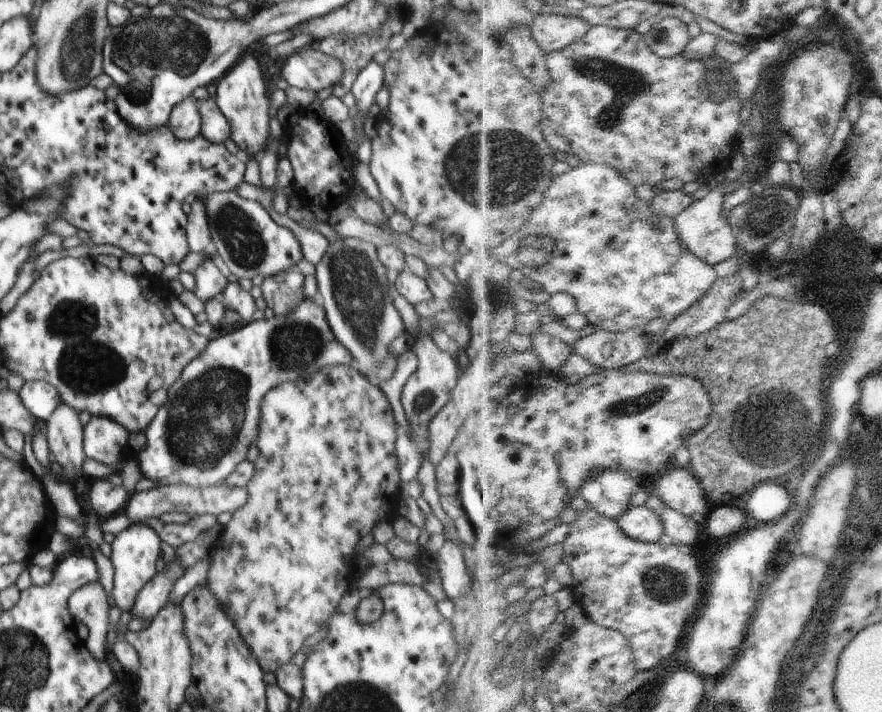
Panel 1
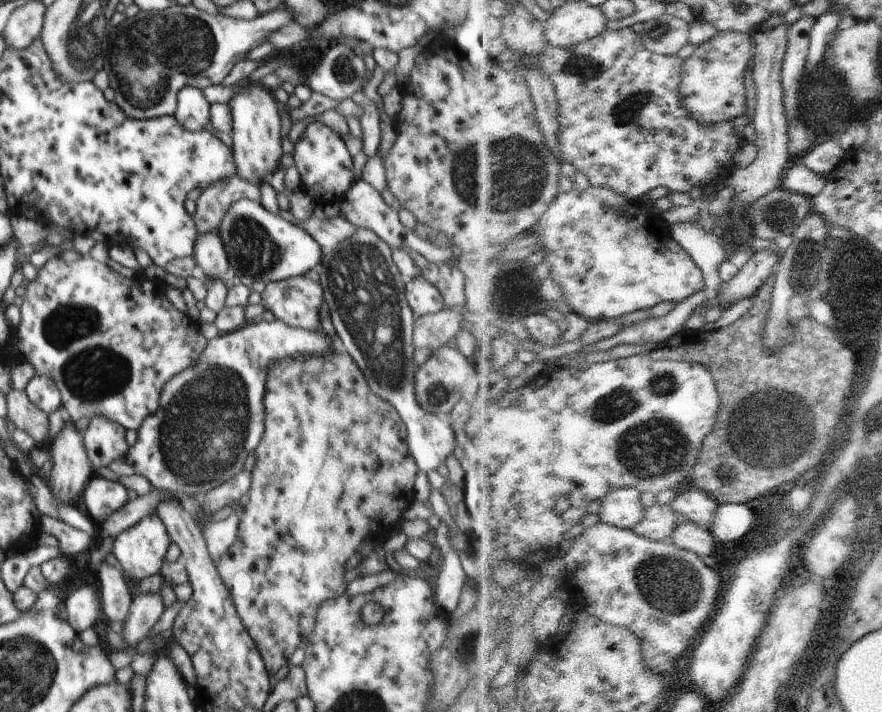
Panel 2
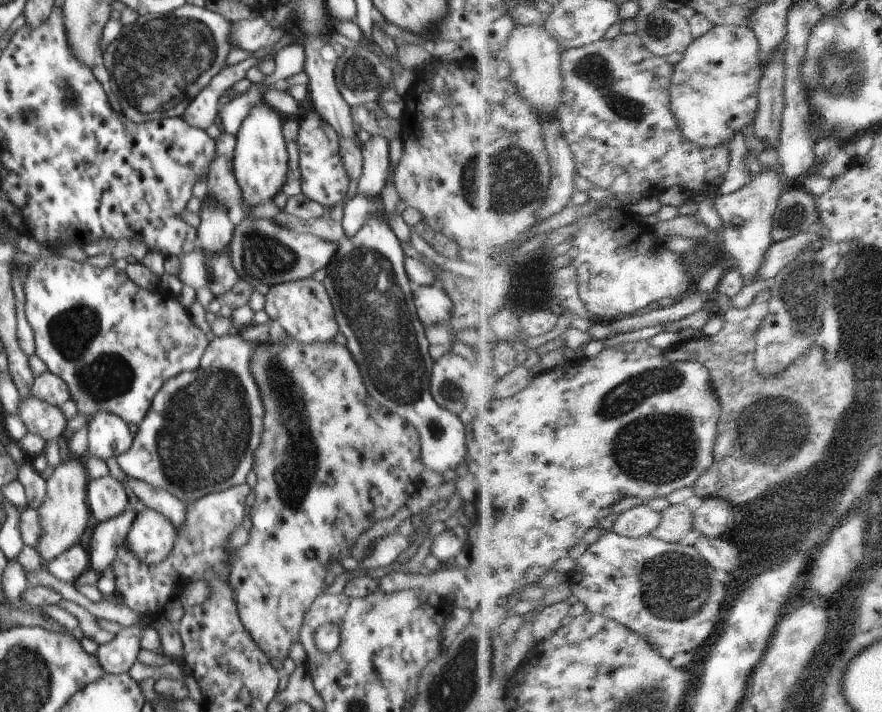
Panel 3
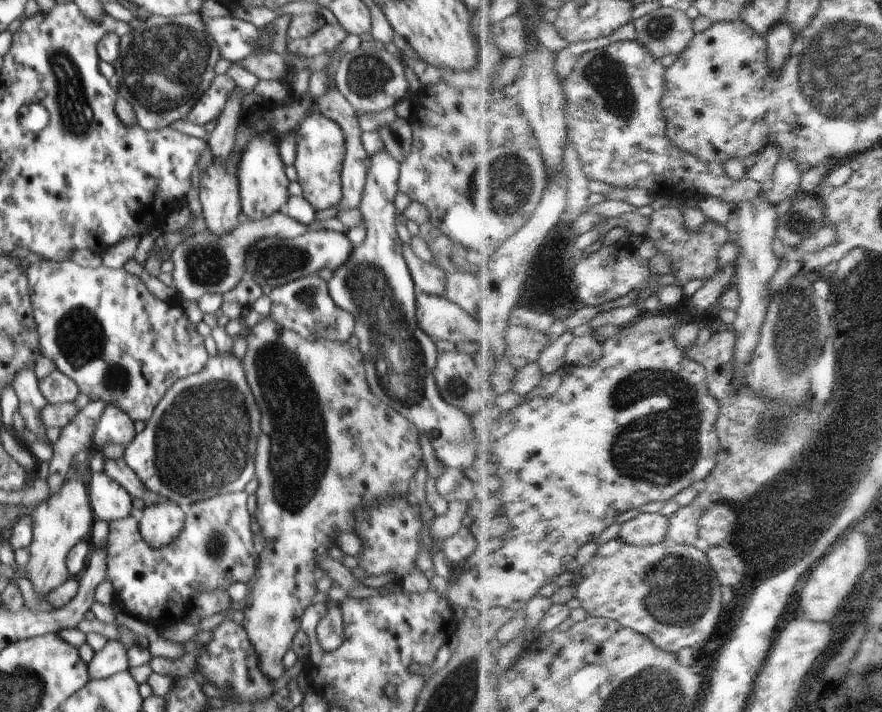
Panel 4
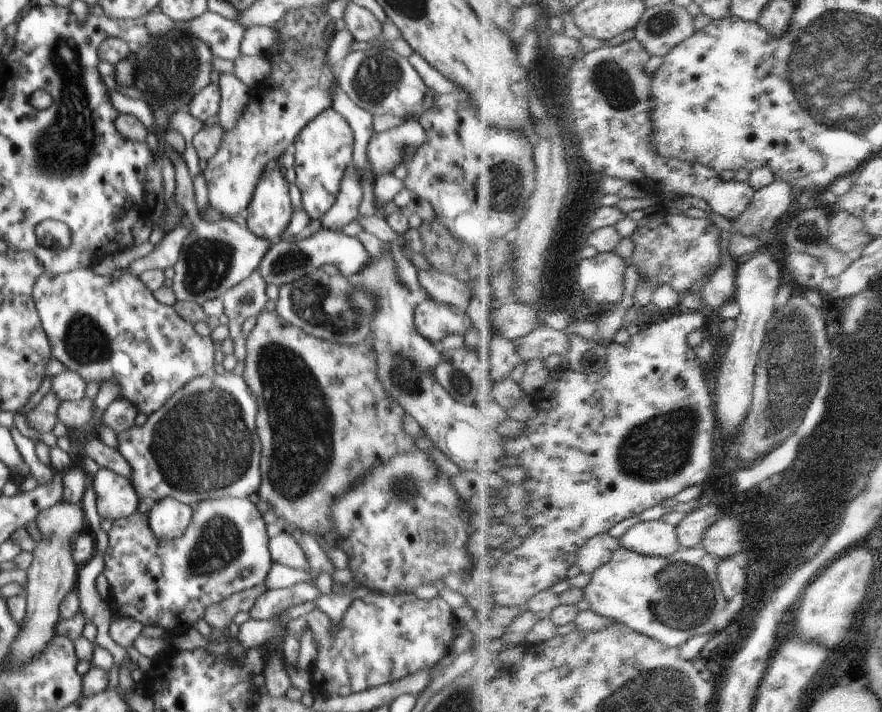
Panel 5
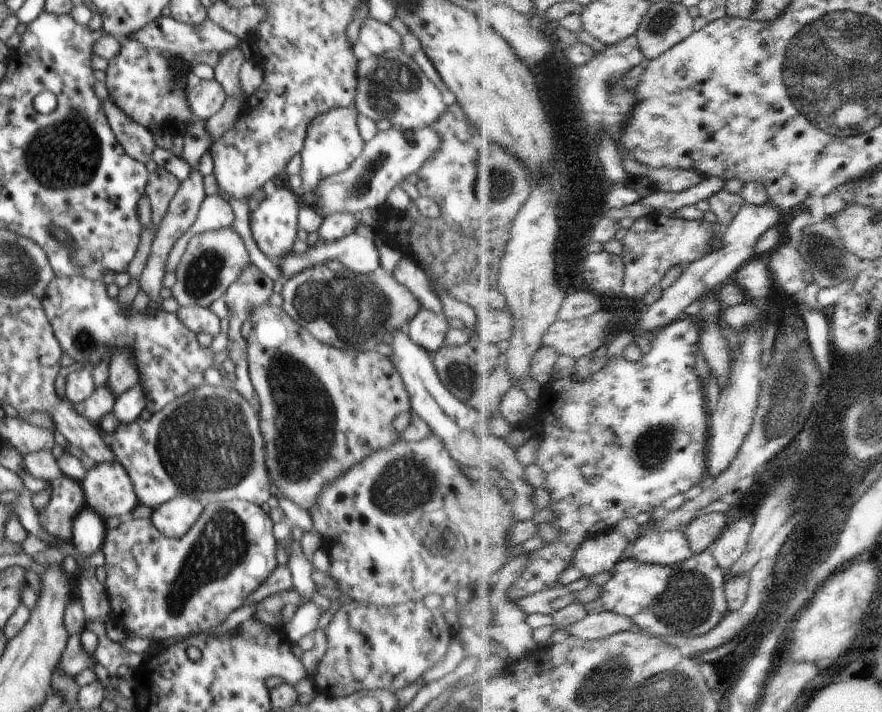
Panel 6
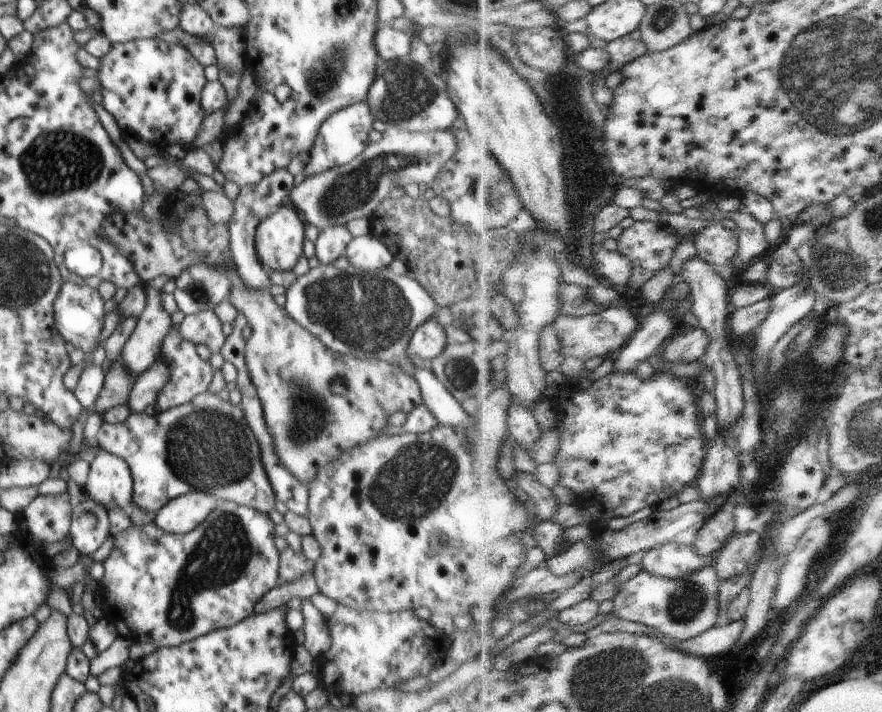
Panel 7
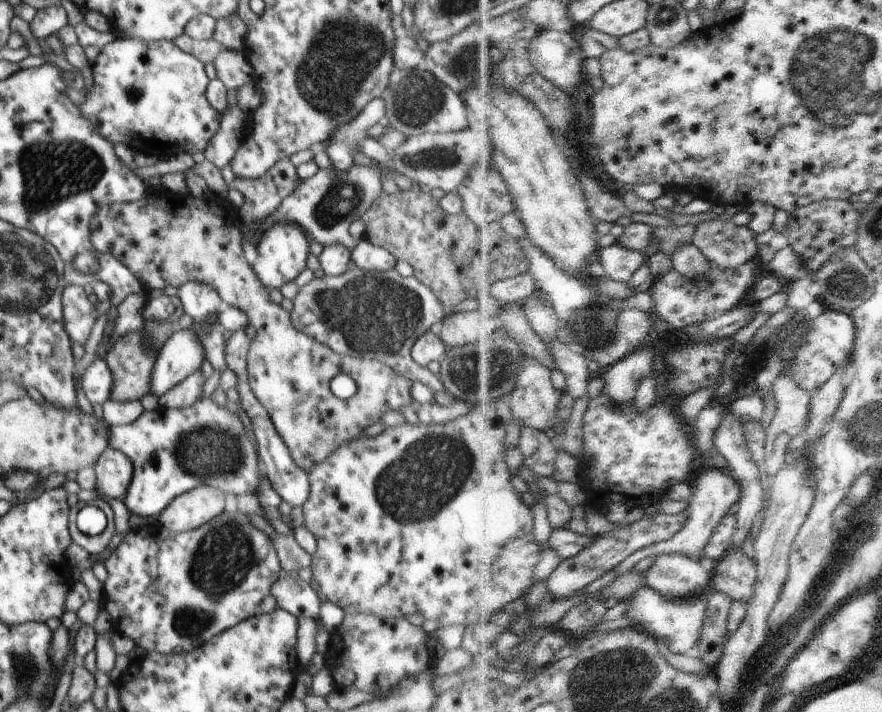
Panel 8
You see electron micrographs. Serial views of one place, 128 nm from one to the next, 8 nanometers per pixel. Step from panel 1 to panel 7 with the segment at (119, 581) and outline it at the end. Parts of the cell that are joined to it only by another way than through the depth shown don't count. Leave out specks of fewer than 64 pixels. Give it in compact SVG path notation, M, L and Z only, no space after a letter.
M191 490L162 506L156 513L154 523L164 532L186 534L202 524L218 503L210 492Z

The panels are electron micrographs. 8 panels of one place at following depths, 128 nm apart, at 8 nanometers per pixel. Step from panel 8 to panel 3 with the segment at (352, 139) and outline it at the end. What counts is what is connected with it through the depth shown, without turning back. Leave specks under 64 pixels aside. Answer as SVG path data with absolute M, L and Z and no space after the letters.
M315 110L307 112L299 122L297 144L299 148L299 178L301 192L310 200L321 204L328 211L334 204L342 202L348 196L350 180L341 155L338 133L317 114Z

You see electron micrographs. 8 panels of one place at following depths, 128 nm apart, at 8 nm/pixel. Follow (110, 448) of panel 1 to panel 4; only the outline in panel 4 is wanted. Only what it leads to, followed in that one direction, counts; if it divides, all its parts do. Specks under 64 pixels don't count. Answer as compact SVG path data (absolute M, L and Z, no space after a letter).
M114 404L107 405L96 425L92 450L101 450L104 448L104 444L106 446L118 444L118 446L125 447L135 434L136 430L132 418L122 408L118 408Z

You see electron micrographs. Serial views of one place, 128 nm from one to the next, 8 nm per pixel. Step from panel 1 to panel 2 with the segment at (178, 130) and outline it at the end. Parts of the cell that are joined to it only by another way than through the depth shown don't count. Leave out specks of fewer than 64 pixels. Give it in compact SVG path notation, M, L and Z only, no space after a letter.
M186 87L178 91L175 117L186 130L198 131L210 127L210 102L202 89Z

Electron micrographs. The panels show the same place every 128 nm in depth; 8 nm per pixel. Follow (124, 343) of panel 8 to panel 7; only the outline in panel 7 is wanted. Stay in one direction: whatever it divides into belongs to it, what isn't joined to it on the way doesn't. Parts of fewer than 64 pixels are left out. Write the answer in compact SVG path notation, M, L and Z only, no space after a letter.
M119 357L111 363L104 379L104 386L102 386L98 400L94 405L94 411L100 415L103 415L110 408L127 404L130 392L132 392L136 382L136 378L130 376L130 372L126 372Z

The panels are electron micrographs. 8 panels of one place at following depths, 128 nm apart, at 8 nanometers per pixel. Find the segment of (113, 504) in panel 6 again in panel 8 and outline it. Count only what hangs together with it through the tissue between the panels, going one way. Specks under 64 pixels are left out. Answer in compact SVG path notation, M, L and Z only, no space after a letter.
M108 447L94 467L97 488L104 498L123 499L133 476L133 462L120 450Z

